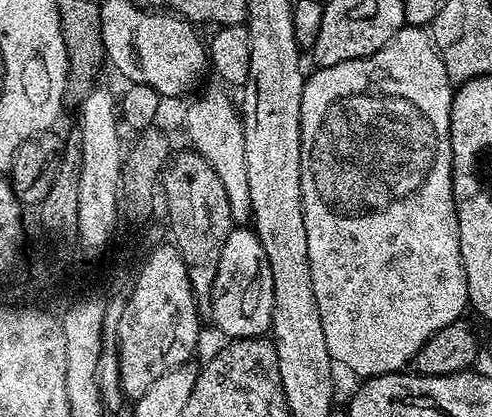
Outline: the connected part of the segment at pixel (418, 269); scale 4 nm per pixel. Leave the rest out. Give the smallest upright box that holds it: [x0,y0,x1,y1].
[300,26,469,378]

